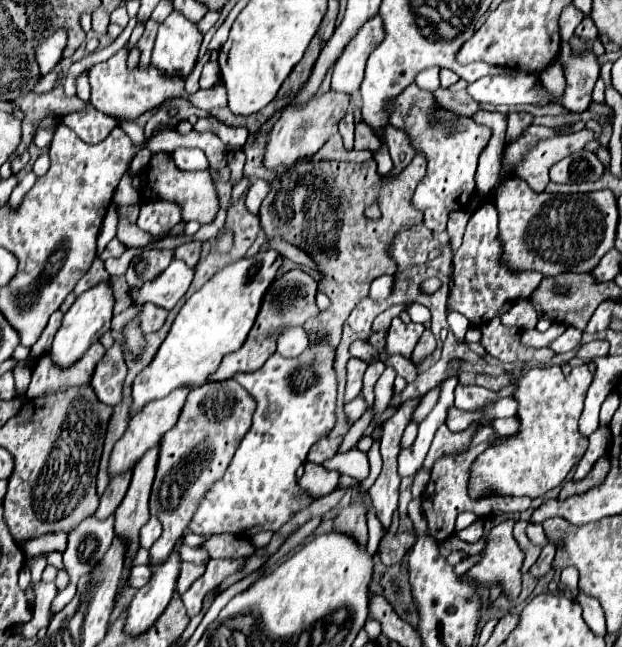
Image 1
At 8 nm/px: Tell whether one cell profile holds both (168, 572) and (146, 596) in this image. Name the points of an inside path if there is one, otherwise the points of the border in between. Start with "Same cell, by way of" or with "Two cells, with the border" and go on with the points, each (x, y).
Same cell, by way of (159, 587)

